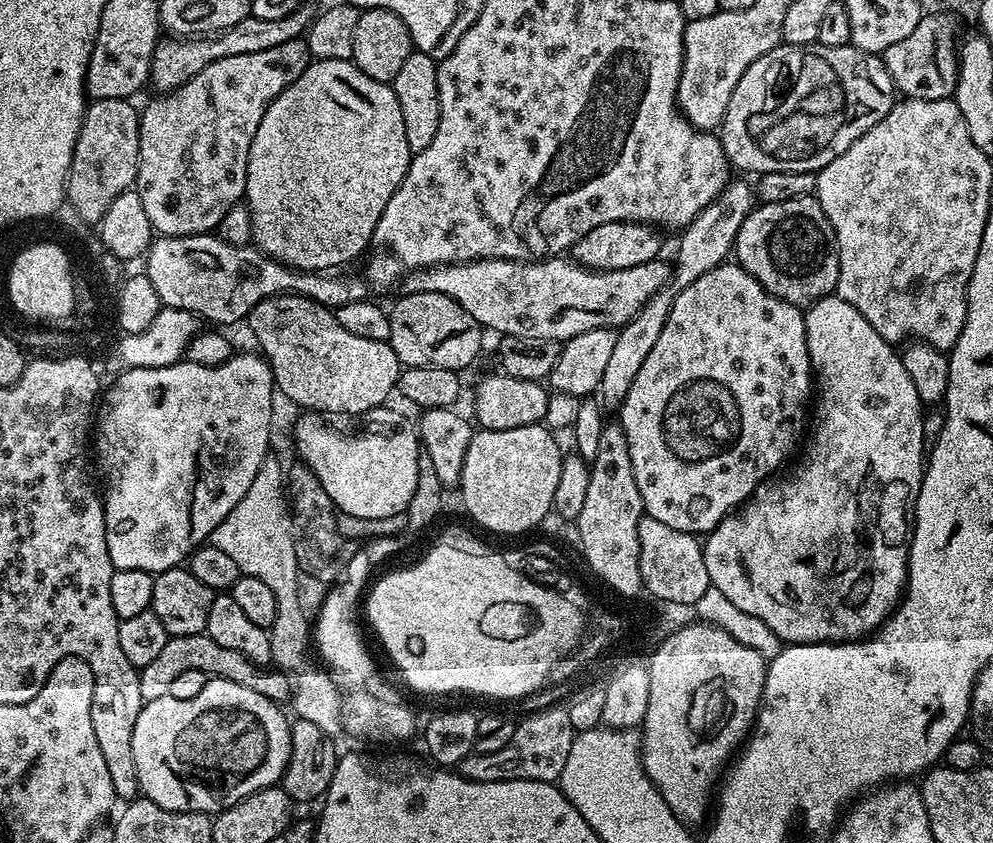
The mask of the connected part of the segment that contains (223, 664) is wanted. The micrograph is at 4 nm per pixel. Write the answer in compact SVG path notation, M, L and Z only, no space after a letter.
M207 634L198 636L173 636L162 646L162 650L145 668L139 669L142 698L145 702L154 698L162 698L173 691L172 683L187 672L205 672L203 675L218 680L238 682L258 694L277 702L284 702L292 695L292 684L288 677L279 670L262 670L261 665L252 664L238 650L226 650L226 646L218 646L214 638Z

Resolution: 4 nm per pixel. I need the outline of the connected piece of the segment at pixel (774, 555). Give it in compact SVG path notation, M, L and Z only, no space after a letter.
M835 294L822 298L804 312L804 325L808 357L814 373L814 412L816 408L816 421L813 424L811 421L808 445L806 440L804 453L803 448L799 453L800 461L785 476L776 474L762 481L739 508L729 512L717 528L707 533L702 547L709 585L722 590L722 594L726 594L738 610L746 610L746 614L762 618L762 622L766 622L766 626L770 626L770 630L774 630L785 645L839 644L871 636L896 611L896 605L904 595L904 583L908 580L908 543L912 540L916 523L916 499L926 463L922 434L925 409L918 398L918 390L914 390L914 382L910 382L910 374L906 374L906 366L902 366L900 352L888 344L886 338L882 338L882 334L878 334L878 330L874 330L874 326L870 326L858 310L854 310L854 306L850 306L850 302Z

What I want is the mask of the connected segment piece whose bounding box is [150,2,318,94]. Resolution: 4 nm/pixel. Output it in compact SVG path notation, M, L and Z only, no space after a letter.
M305 2L286 18L258 18L249 14L242 18L242 22L210 36L161 39L150 52L152 84L157 88L155 91L163 94L180 88L190 82L190 78L194 78L198 70L206 70L210 62L218 62L218 58L230 58L234 54L258 54L258 50L270 50L273 46L282 46L282 42L299 40L307 33L317 15L318 8L312 2Z

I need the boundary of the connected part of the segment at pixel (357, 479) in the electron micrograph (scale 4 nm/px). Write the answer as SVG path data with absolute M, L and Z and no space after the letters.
M388 407L372 408L366 413L361 436L343 436L332 428L323 428L308 414L301 415L296 421L295 451L300 451L299 459L317 476L322 490L343 515L388 518L407 513L414 498L422 455L418 428L402 413Z

